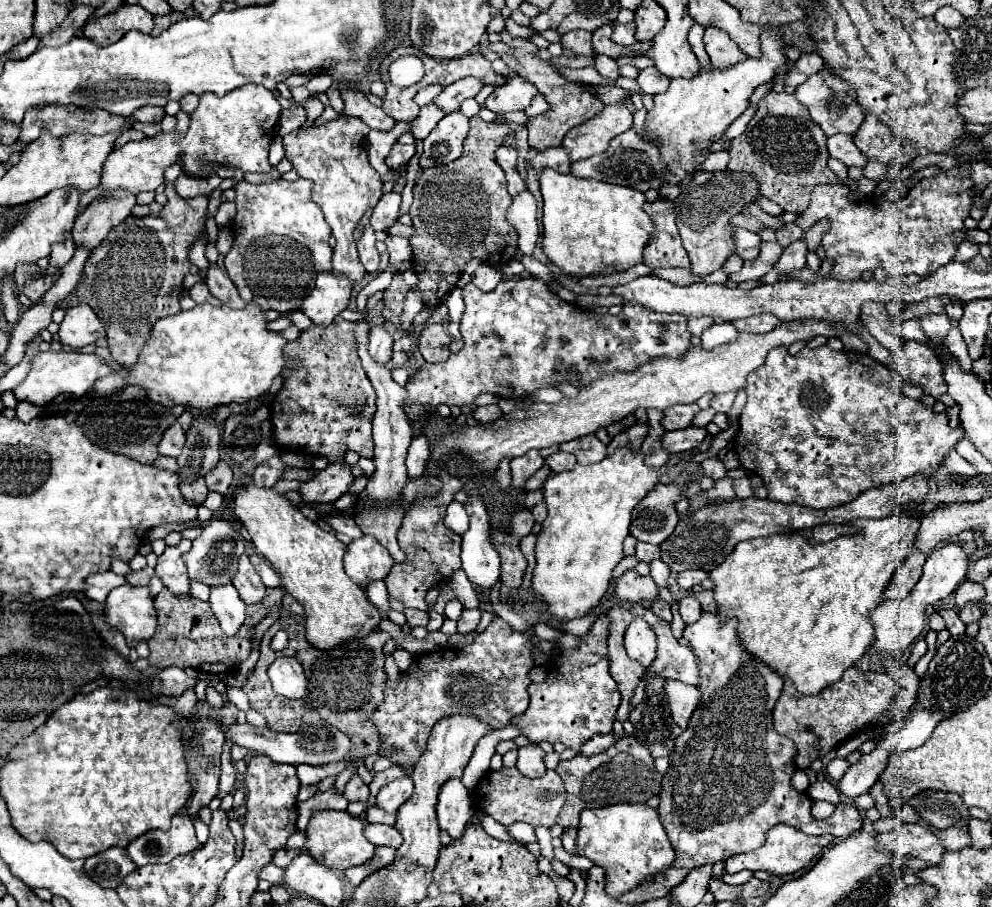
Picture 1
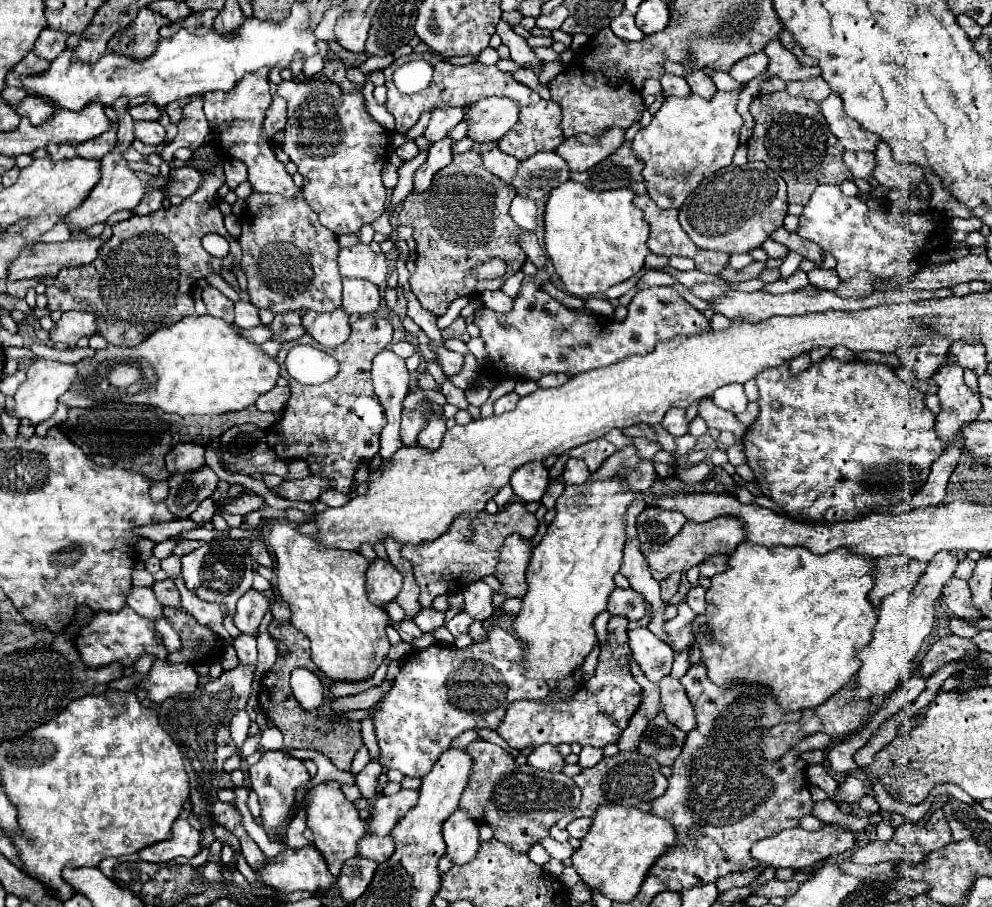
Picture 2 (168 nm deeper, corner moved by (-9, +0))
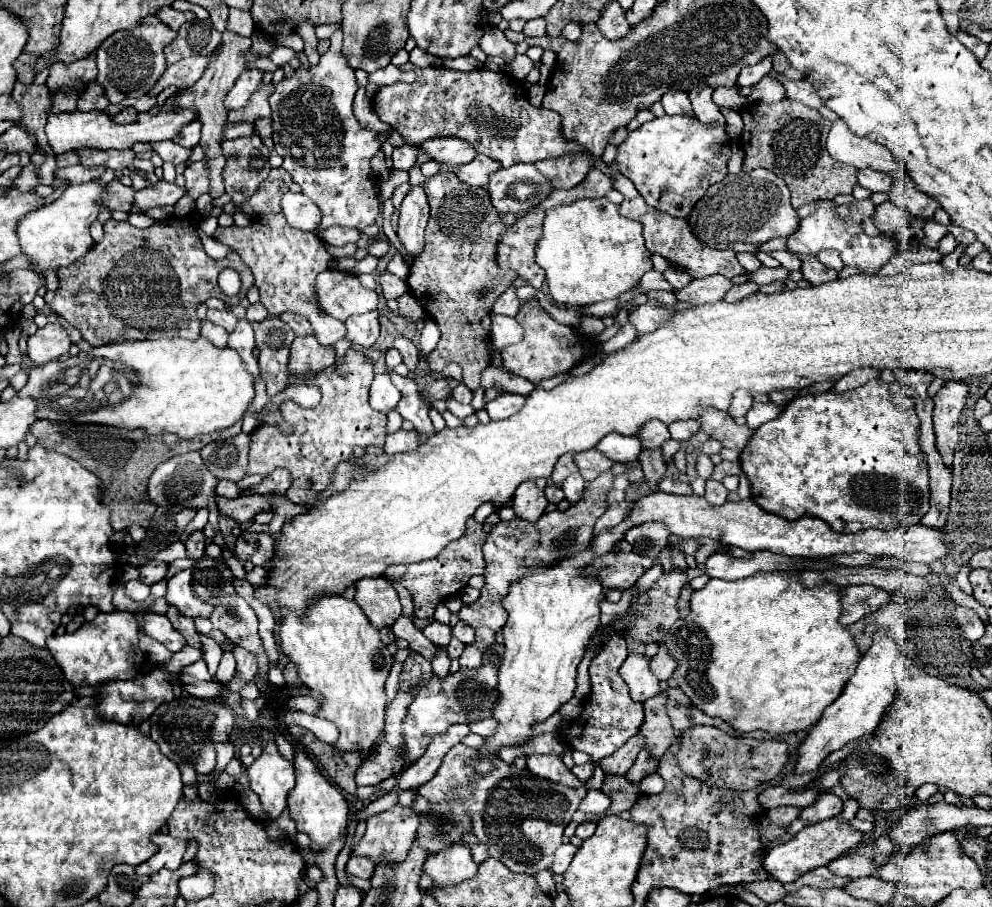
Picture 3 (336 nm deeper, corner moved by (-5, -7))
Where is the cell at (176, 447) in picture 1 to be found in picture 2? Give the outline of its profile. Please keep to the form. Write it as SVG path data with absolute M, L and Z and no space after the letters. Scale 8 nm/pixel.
M182 442L166 454L166 470L174 472L192 472L204 464L204 448L194 442Z

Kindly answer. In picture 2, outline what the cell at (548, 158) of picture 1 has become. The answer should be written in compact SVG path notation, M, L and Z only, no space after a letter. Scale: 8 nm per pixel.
M540 152L520 162L512 186L518 190L518 194L540 200L542 196L548 196L550 188L566 182L568 178L568 164L556 152Z

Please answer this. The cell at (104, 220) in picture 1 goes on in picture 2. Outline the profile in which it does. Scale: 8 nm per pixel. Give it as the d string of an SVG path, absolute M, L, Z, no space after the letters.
M102 236L96 238L84 238L84 240L68 240L68 242L50 242L50 244L36 244L34 248L26 248L20 258L10 266L8 280L20 280L20 278L38 278L38 276L56 276L60 268L76 268L90 264L96 260L100 246L106 240Z

